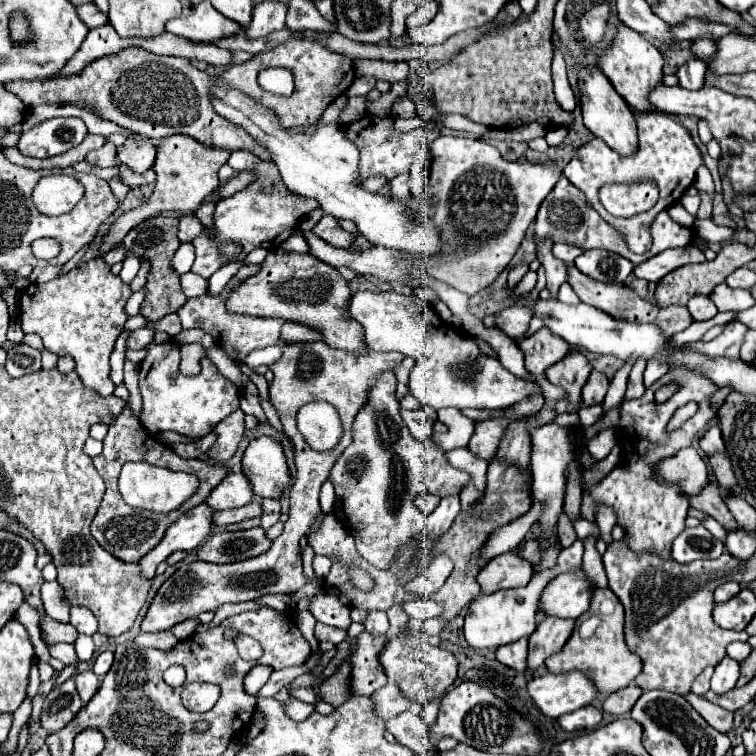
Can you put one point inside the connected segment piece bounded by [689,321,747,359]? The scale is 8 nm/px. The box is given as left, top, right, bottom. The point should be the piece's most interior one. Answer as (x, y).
(727, 344)

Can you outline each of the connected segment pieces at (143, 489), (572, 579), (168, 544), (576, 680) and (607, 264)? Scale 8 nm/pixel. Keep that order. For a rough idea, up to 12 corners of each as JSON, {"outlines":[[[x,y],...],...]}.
{"outlines":[[[145,461],[125,463],[127,505],[179,509],[199,487],[189,473]],[[581,569],[543,589],[547,617],[577,619],[589,609],[593,585]],[[205,503],[181,515],[141,559],[153,579],[171,553],[197,549],[211,531]],[[581,671],[531,677],[527,691],[551,719],[597,695]],[[605,249],[575,259],[581,273],[603,283],[625,283],[633,263]]]}

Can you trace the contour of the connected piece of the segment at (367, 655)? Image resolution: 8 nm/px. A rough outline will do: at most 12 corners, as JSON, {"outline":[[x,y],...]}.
{"outline":[[357,637],[351,657],[353,695],[371,695],[387,683],[377,663],[387,637]]}

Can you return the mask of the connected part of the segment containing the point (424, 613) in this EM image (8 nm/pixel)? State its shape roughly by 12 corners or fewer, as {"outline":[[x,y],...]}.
{"outline":[[415,599],[403,605],[411,619],[427,621],[439,617],[443,603]]}

